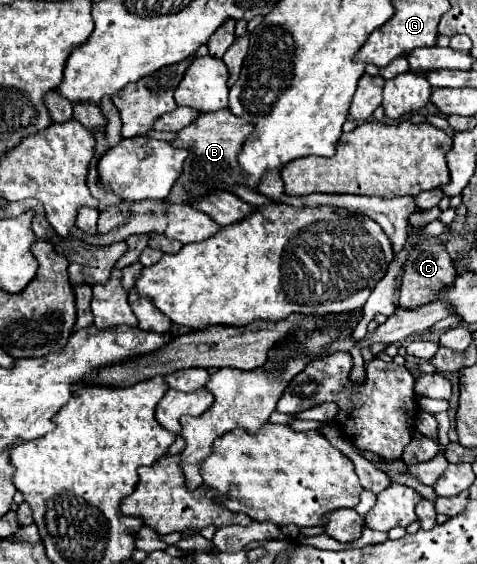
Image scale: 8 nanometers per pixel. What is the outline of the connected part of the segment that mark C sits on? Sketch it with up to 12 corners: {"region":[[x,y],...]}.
{"region":[[436,236],[414,238],[400,284],[400,306],[418,308],[452,284],[456,270]]}

